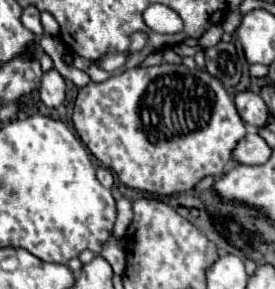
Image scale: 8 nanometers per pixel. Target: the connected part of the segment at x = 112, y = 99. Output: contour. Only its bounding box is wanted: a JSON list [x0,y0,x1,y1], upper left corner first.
[73,63,245,195]

